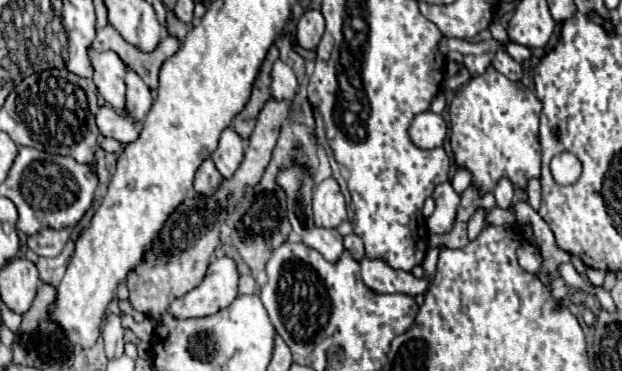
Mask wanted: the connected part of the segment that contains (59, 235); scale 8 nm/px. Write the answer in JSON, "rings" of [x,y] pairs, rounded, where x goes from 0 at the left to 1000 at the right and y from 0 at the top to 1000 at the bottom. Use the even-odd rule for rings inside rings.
{"rings":[[[72,615],[69,625],[59,625],[56,636],[43,642],[43,663],[63,685],[63,690],[76,690],[76,695],[88,695],[98,685],[101,663],[108,658],[111,636],[114,636],[117,615],[98,615],[98,620],[85,620],[85,615]]]}

